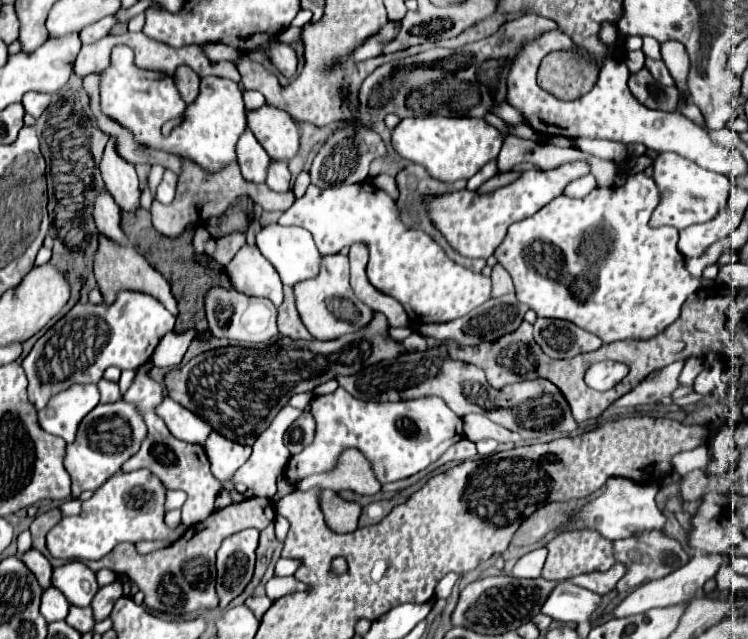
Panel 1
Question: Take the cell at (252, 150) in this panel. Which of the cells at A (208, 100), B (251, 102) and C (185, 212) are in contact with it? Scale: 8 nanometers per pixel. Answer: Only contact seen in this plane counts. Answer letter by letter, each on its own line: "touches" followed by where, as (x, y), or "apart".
A: touches (236, 144)
B: apart
C: touches (245, 177)

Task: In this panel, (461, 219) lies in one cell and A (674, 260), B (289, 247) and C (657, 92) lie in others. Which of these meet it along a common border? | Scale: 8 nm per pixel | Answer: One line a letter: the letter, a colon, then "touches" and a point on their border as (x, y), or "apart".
A: touches (521, 220)
B: apart
C: apart

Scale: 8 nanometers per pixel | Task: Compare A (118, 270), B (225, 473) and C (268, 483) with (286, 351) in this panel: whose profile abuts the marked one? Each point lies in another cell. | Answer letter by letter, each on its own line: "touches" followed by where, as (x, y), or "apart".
A: apart
B: touches (230, 438)
C: touches (269, 423)

